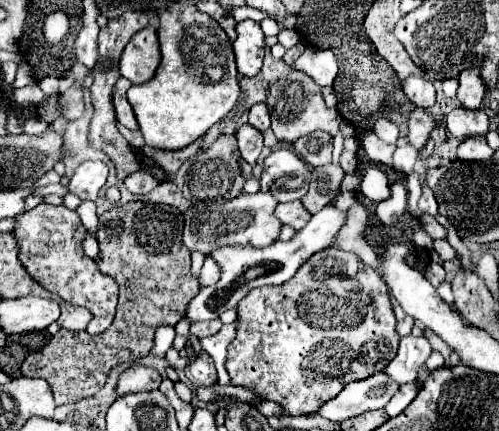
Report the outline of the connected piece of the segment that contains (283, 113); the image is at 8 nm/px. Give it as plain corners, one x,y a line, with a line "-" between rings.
293,70
289,76
277,80
269,88
267,106
269,106
269,114
271,114
271,130
281,142
295,142
297,138
307,136
315,130
323,130
323,132
329,132
331,136
335,136
339,130
339,124
343,120
335,108
325,106
319,84
315,84
307,74
303,74
299,70

